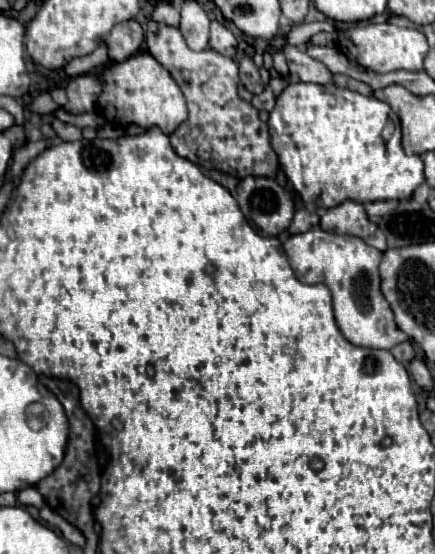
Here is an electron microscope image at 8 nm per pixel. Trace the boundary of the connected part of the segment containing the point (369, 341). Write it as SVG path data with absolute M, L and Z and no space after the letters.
M314 227L312 231L292 235L284 243L290 267L294 269L298 281L302 283L324 283L332 291L334 317L342 335L358 347L368 349L392 349L394 345L408 339L396 323L388 301L380 293L380 275L378 263L382 251L366 245L360 237L322 231Z

